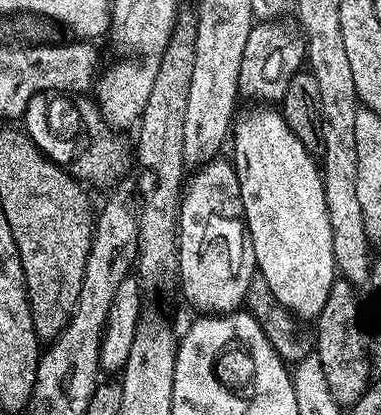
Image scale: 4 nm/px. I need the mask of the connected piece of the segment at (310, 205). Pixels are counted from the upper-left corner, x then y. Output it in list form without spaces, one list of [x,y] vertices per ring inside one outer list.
[[[277,110],[262,111],[240,126],[238,136],[234,139],[234,147],[242,154],[238,188],[253,262],[254,259],[258,262],[257,270],[264,277],[264,281],[268,281],[268,289],[272,289],[276,301],[284,305],[284,309],[288,309],[299,320],[317,320],[336,280],[332,225],[328,221],[324,197],[326,186],[322,183],[319,164],[314,164],[315,156],[306,150]]]

